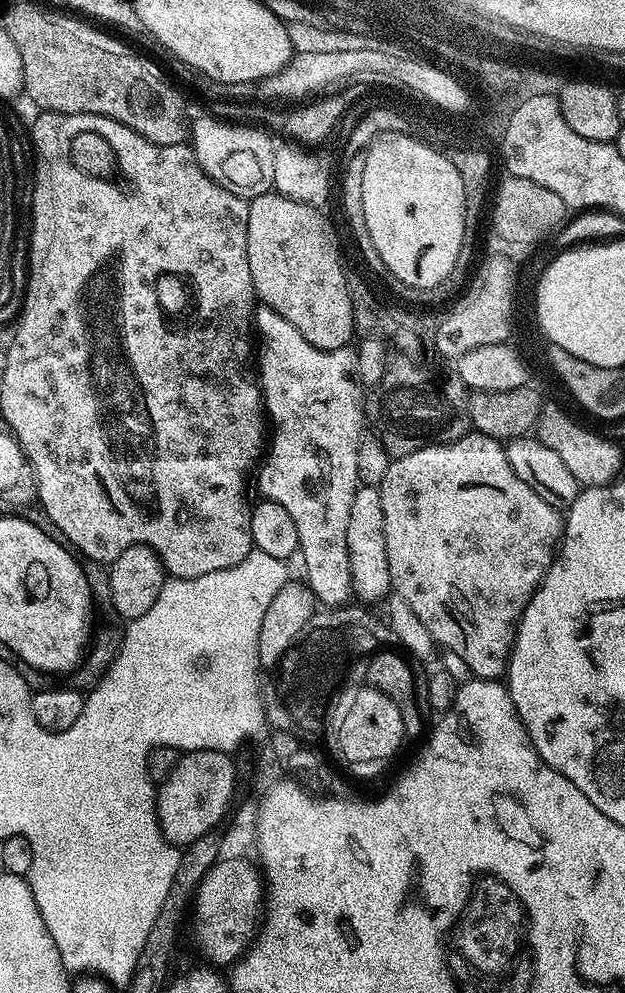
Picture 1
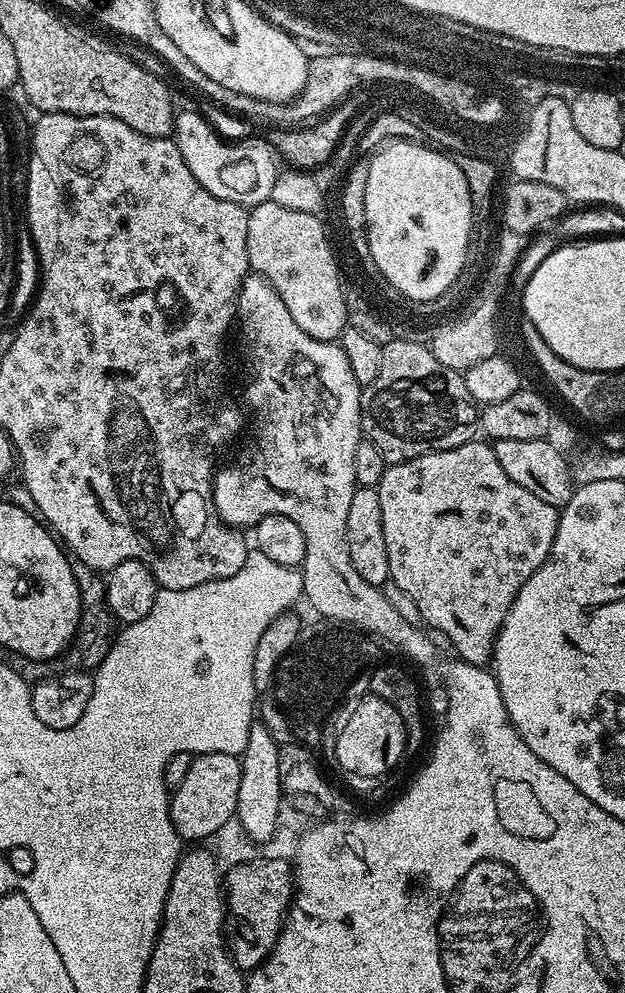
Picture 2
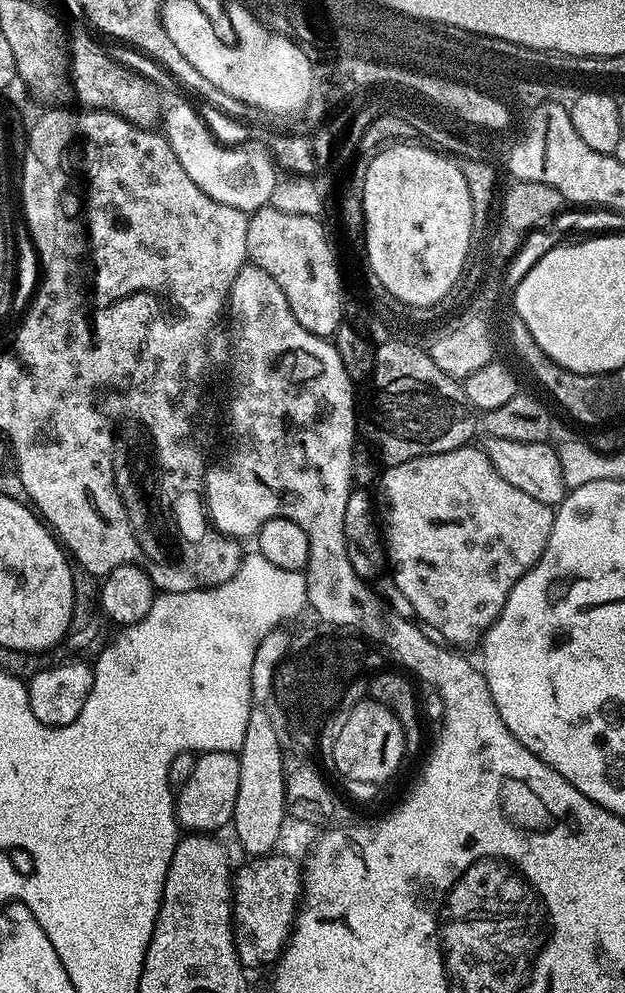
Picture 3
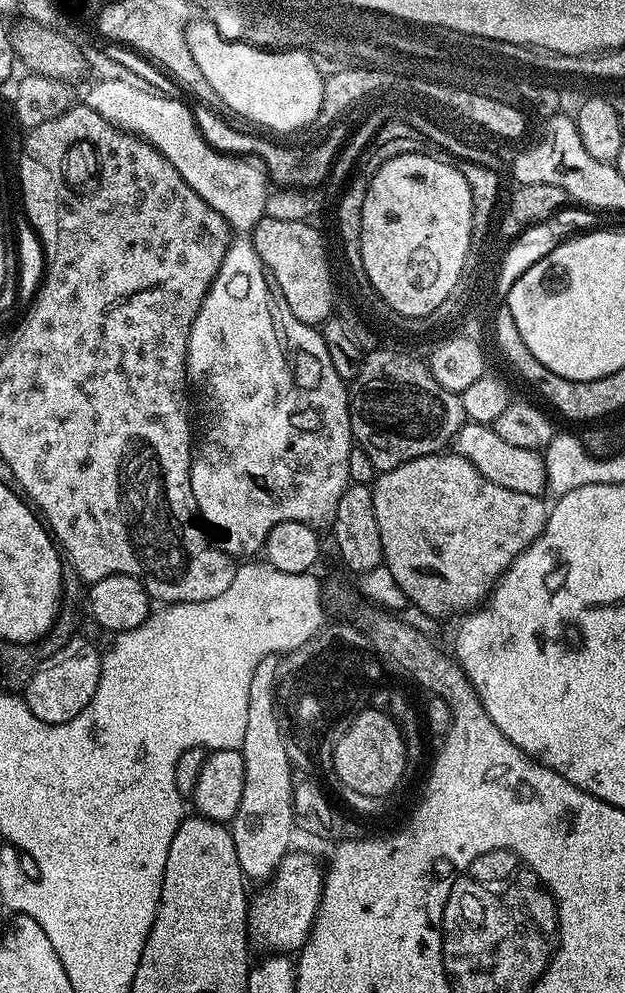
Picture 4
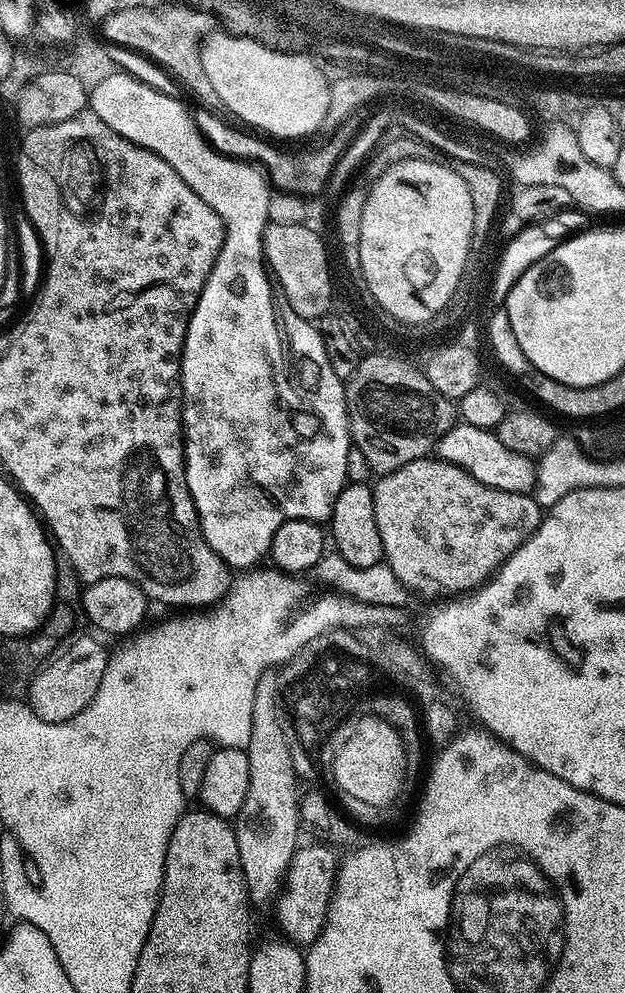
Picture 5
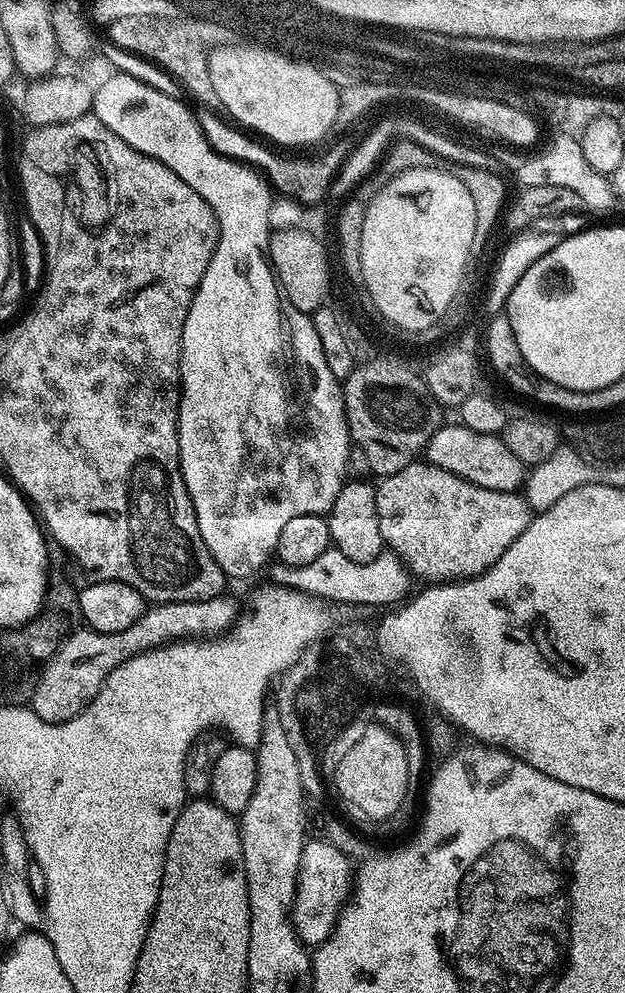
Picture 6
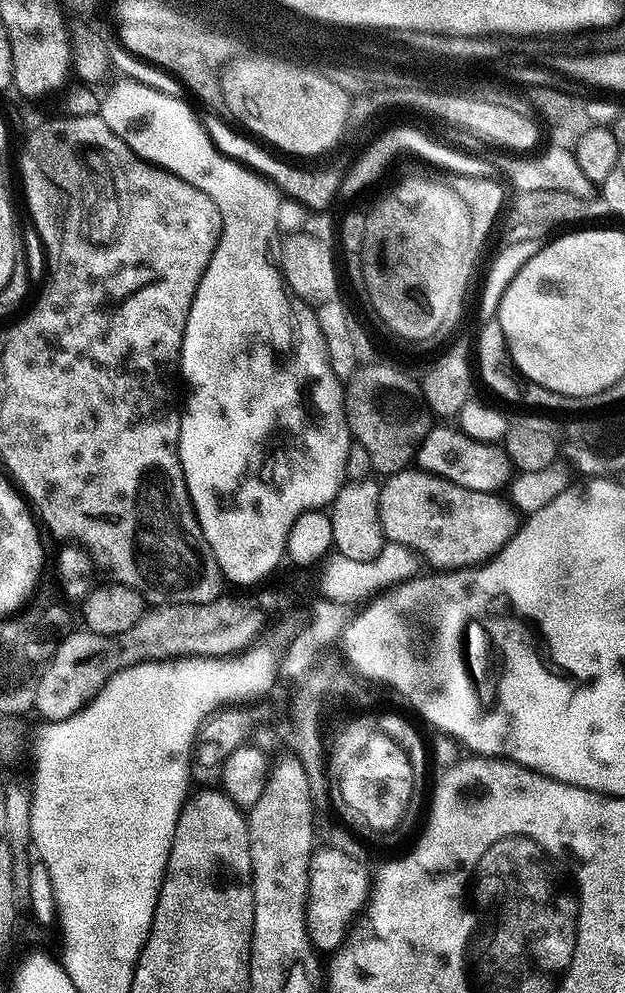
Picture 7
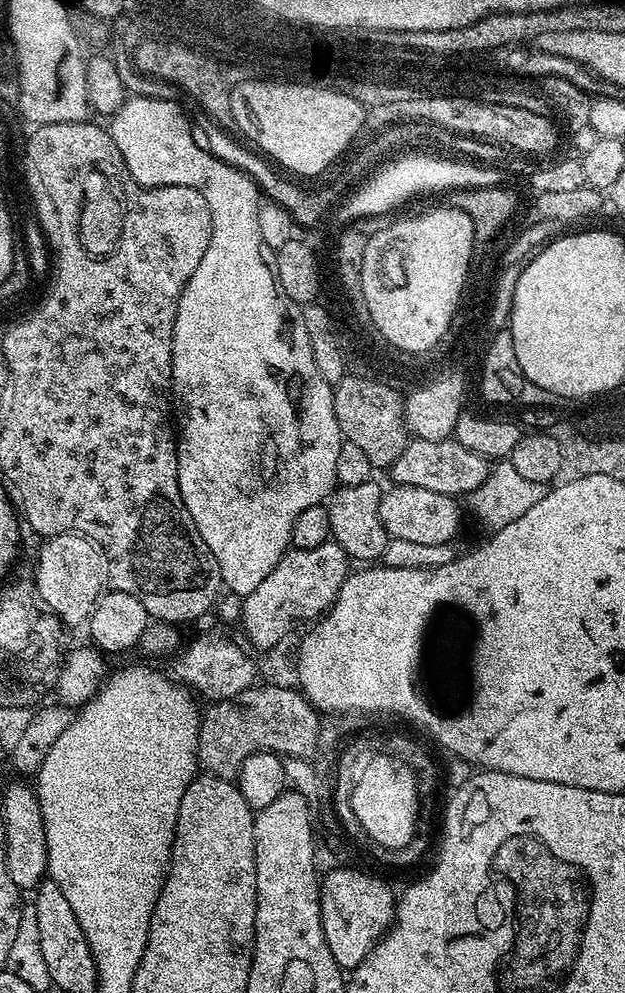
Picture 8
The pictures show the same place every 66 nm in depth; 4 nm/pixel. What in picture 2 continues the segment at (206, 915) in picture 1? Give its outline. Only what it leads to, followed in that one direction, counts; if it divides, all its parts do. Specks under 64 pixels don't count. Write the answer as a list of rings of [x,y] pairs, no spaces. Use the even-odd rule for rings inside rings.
[[[268,856],[265,860],[255,858],[229,867],[226,872],[226,920],[230,925],[230,939],[226,947],[232,953],[232,960],[241,970],[259,968],[274,950],[284,927],[289,907],[294,899],[294,868],[280,856]]]

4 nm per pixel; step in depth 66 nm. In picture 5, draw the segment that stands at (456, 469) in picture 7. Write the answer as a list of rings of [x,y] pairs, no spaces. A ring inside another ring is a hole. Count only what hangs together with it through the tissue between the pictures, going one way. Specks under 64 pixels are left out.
[[[457,422],[446,434],[440,436],[434,452],[439,459],[466,470],[466,474],[478,478],[478,482],[494,490],[528,494],[536,487],[536,464],[533,457],[514,454],[514,450],[502,446],[495,431],[487,428]]]

